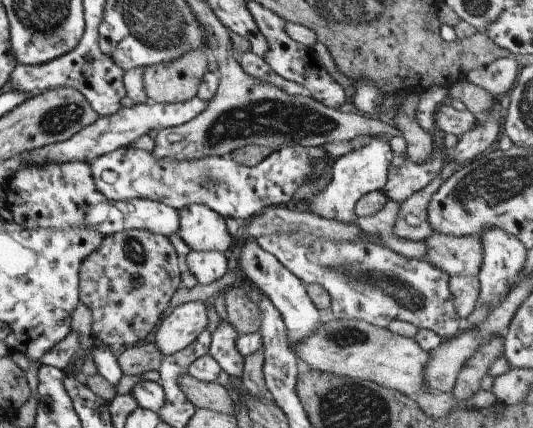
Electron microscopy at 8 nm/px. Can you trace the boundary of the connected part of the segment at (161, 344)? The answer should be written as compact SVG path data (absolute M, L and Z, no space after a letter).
M204 301L183 303L160 320L154 344L164 356L173 355L191 345L207 324L208 304Z

